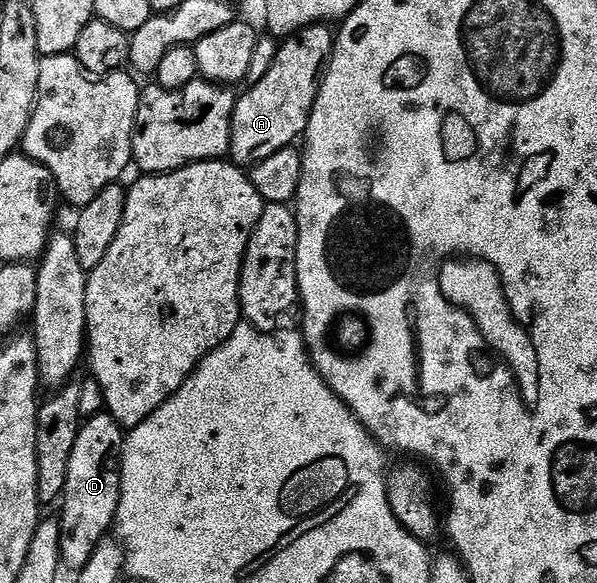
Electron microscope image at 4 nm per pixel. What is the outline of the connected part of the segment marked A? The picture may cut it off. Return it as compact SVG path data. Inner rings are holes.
M324 24L311 25L300 33L292 34L279 45L279 54L273 59L273 67L261 79L261 83L250 86L244 97L240 96L235 103L231 116L231 151L230 160L240 167L254 167L269 155L277 155L277 151L296 144L295 140L302 138L307 131L307 124L319 94L321 74L333 52L333 33Z

